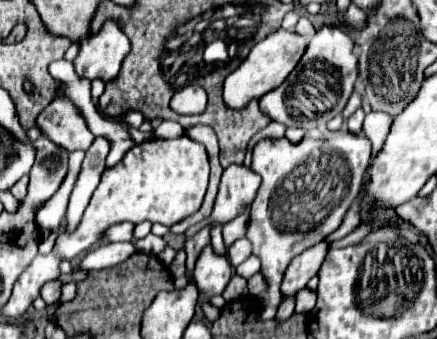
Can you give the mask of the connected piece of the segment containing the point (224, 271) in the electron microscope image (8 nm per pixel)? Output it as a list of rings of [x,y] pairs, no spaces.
[[[208,245],[198,261],[196,261],[196,269],[194,269],[194,279],[198,285],[198,305],[208,303],[212,297],[222,295],[222,291],[226,289],[228,281],[232,277],[232,265],[226,257],[220,257],[212,251],[212,247]]]

